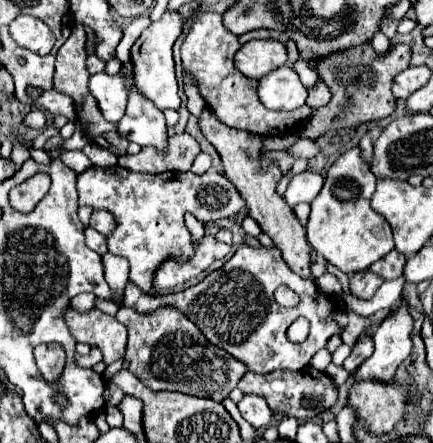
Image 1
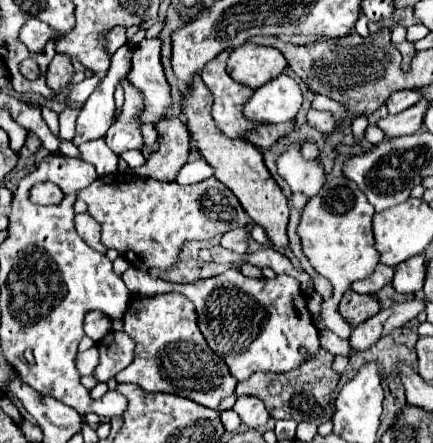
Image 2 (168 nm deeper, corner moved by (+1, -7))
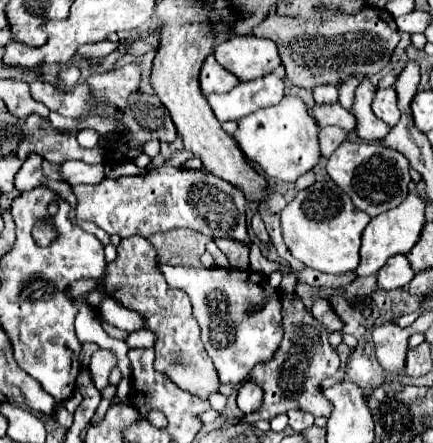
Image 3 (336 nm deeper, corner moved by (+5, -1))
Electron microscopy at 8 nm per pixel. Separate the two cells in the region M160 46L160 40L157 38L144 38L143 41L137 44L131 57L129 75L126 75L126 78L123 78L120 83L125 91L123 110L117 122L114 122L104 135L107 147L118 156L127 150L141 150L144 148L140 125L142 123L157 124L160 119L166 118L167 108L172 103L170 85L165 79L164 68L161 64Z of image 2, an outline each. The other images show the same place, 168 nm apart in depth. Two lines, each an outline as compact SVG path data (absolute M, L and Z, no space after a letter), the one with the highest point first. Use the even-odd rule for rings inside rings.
M144 38L133 51L131 69L126 75L126 79L140 91L144 100L144 110L137 116L141 124L157 124L160 119L166 118L167 108L172 103L170 85L161 64L160 46L157 38Z
M123 78L120 85L125 91L123 110L117 122L114 122L104 135L107 147L118 156L127 150L144 148L144 139L140 131L141 123L137 119L141 110L144 110L143 97L128 79Z

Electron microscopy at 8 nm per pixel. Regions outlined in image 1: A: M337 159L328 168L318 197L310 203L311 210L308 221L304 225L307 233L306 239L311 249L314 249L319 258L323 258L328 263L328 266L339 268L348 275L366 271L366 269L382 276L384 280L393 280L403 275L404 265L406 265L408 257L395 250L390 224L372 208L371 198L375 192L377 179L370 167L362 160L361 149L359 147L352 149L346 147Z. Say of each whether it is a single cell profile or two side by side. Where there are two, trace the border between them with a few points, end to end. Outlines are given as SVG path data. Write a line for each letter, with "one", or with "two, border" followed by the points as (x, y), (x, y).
A: two, border (394, 249), (385, 253), (369, 269)

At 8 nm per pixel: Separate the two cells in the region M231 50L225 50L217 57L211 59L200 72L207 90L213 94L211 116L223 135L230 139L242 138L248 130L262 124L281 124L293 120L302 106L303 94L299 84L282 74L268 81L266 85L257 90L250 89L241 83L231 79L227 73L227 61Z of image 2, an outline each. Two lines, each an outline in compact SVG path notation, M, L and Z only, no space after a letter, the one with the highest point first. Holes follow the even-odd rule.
M225 50L211 59L200 72L207 90L213 94L211 116L223 135L230 139L242 138L248 130L259 124L248 121L243 115L243 107L254 90L231 79L227 73L227 61L231 50Z
M282 74L254 90L243 107L248 121L262 124L281 124L293 120L302 106L303 94L299 84Z

